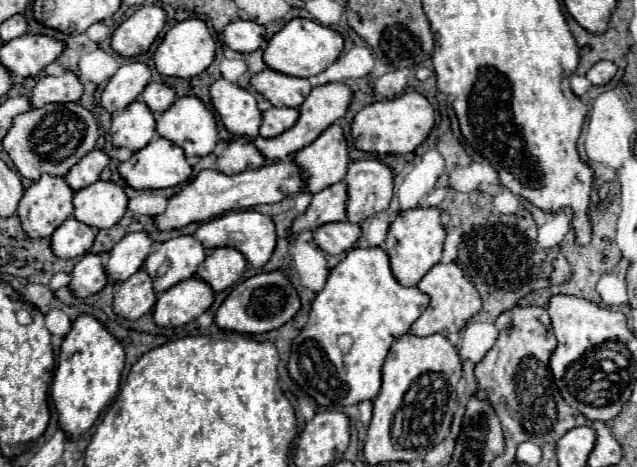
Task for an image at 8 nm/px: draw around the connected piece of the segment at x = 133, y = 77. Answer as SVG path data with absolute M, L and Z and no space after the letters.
M141 62L123 64L107 82L101 94L101 106L113 114L135 102L151 80L151 70Z

